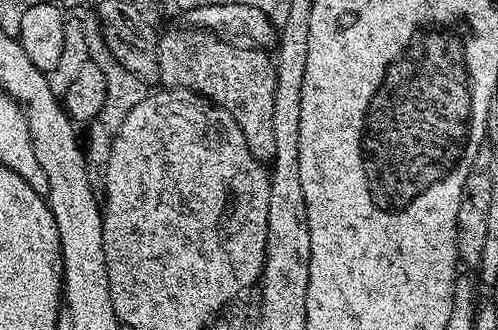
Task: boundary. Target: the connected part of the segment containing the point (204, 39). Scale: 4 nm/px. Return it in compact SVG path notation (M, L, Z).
M180 25L159 35L157 61L161 69L159 83L164 84L167 71L183 71L179 79L187 83L185 91L194 91L215 106L225 109L237 121L253 157L269 161L275 156L273 145L273 93L275 65L266 50L245 47L218 39L210 31L188 29Z

